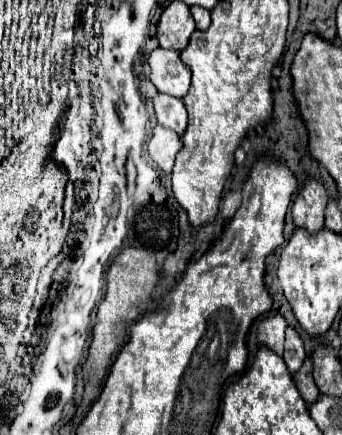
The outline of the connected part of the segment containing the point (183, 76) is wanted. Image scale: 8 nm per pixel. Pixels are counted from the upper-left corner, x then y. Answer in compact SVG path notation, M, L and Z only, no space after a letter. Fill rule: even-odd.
M158 47L150 53L148 63L152 67L150 81L154 83L154 87L160 93L172 95L176 99L182 99L188 93L188 89L190 89L190 71L182 63L178 51Z

